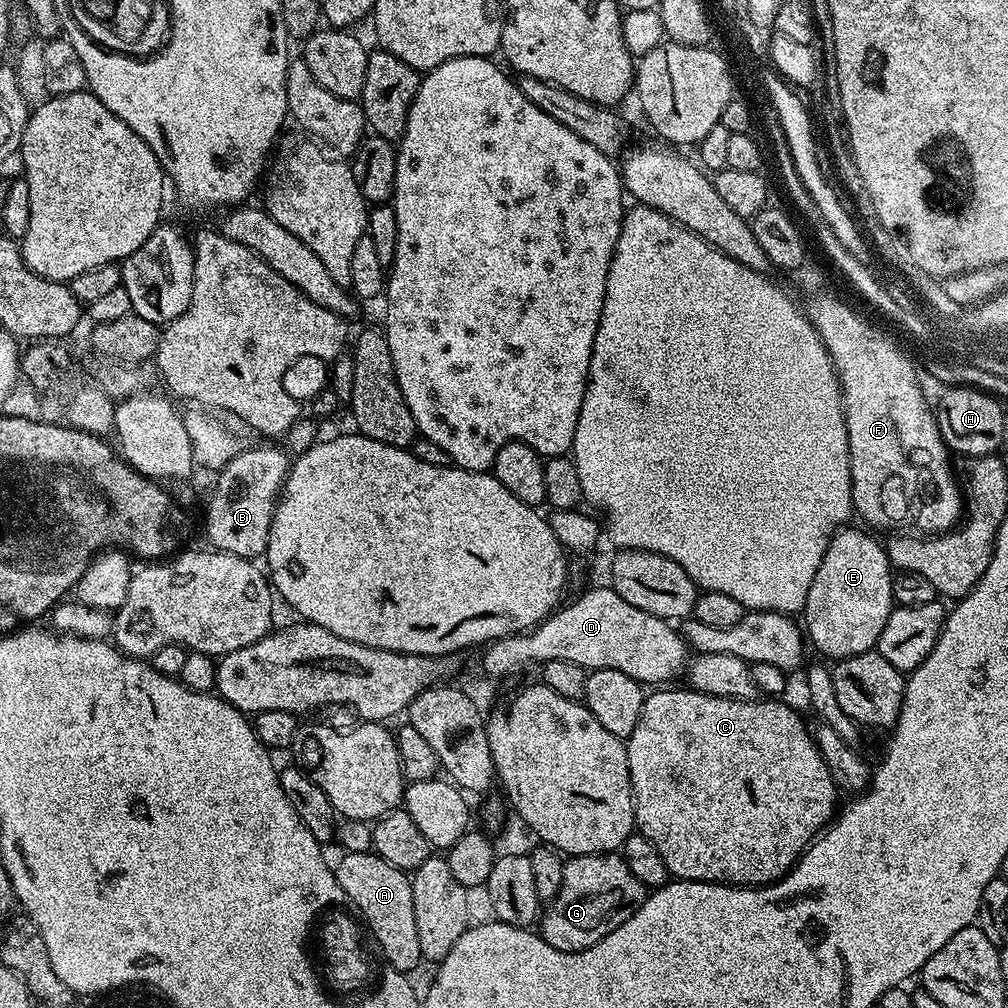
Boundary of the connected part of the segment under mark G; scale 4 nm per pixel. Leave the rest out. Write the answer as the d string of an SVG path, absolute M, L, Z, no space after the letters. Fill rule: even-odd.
M601 854L599 856L573 856L565 859L562 870L562 886L558 894L543 909L538 920L538 931L544 941L554 950L577 952L594 946L606 934L618 930L626 918L642 906L649 888L626 866L623 855Z

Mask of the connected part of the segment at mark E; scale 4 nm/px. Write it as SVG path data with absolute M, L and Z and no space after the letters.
M845 526L832 537L830 546L826 546L826 554L818 566L818 574L814 574L814 582L806 594L806 602L802 613L802 624L806 629L807 639L824 656L832 656L833 661L843 660L846 656L857 656L875 649L878 638L882 634L882 626L886 626L886 618L892 613L892 578L894 569L888 559L888 549L879 544L873 533L859 532L853 526Z

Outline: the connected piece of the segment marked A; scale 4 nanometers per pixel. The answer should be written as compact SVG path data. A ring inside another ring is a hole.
M373 851L362 854L344 852L341 857L341 860L334 864L336 881L338 886L342 886L342 890L346 890L350 902L360 913L379 955L400 972L412 974L412 971L422 964L422 957L418 946L418 925L414 922L414 894L409 873L390 866L390 862L386 862Z

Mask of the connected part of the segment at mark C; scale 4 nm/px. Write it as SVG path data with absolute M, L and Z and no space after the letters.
M684 686L672 688L669 692L660 691L664 690L652 690L645 695L638 726L634 726L634 734L630 734L626 741L628 769L632 779L634 824L639 835L645 836L656 847L658 854L662 854L662 862L666 862L669 873L677 880L707 880L714 884L733 886L763 886L781 880L808 845L832 823L838 811L838 789L818 750L815 735L790 705L780 704L784 702L776 698L732 700L694 692Z

